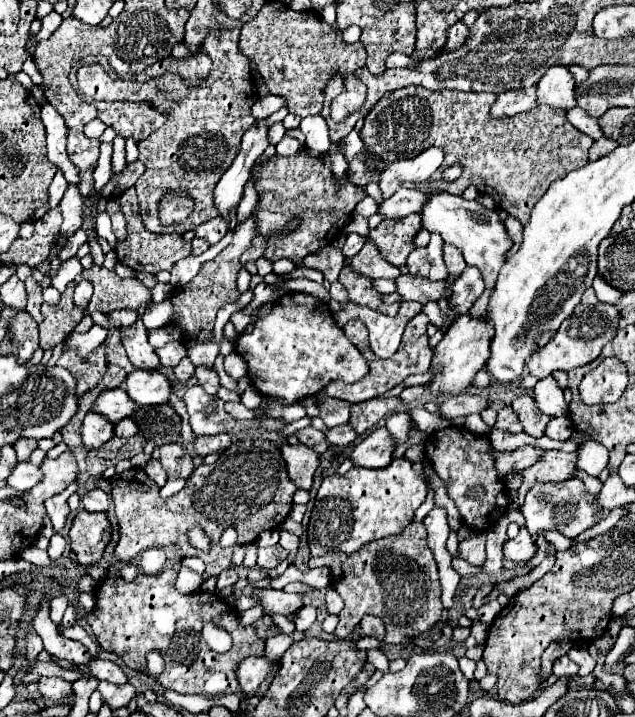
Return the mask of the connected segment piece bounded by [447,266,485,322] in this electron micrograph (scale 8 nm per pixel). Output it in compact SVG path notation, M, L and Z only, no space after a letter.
M467 266L453 284L453 296L449 300L447 320L453 322L457 316L465 314L475 304L475 300L483 294L483 290L485 290L485 284L479 282L479 270L475 270L473 266Z

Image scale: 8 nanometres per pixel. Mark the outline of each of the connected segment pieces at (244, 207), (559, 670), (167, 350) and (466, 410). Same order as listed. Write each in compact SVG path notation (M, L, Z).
M251 174L250 179L248 180L245 186L242 200L237 208L236 226L241 224L241 222L245 221L248 218L248 216L252 213L257 201L258 201L258 193L255 189L255 182Z
M563 656L559 660L555 660L553 664L553 676L561 678L561 676L575 676L579 670L579 666L575 662L569 660L569 656Z
M169 342L163 348L157 348L155 352L161 360L161 366L165 368L175 368L181 362L181 358L187 356L187 348L181 342Z
M457 394L457 396L449 396L443 404L441 404L441 412L439 416L453 420L455 416L469 416L473 412L481 412L485 408L489 408L493 404L491 398L487 396L477 396L477 394Z

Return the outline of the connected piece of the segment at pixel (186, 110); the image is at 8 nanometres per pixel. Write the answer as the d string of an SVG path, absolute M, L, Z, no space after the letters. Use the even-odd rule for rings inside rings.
M219 28L217 32L207 34L203 44L213 64L209 76L197 82L197 86L185 84L179 73L166 73L147 82L133 82L111 78L101 64L83 64L77 72L79 92L87 98L109 102L147 102L167 116L165 124L151 138L139 144L139 162L143 162L147 170L137 180L135 190L141 204L141 216L149 232L185 234L217 216L217 208L213 206L215 184L237 156L241 136L249 126L253 126L255 118L251 116L251 106L259 98L249 58L237 50L237 40L239 28ZM167 192L187 192L195 206L189 218L163 226L159 220L159 204Z

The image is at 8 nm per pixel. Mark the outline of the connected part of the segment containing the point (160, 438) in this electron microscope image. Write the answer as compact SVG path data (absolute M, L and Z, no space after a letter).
M169 404L139 408L135 422L139 426L139 436L147 442L153 440L157 446L177 442L181 436L181 416Z

